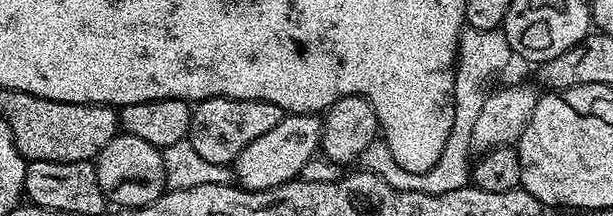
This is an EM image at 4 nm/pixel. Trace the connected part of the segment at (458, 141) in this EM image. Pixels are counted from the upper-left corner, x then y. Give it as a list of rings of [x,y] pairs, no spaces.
[[[466,26],[461,31],[457,41],[457,61],[453,67],[455,72],[455,88],[453,89],[453,103],[455,104],[455,116],[451,124],[451,136],[447,136],[447,144],[443,148],[443,156],[425,174],[399,173],[391,152],[386,148],[384,141],[378,140],[367,151],[368,169],[374,174],[381,175],[388,182],[392,182],[396,190],[414,190],[424,194],[442,194],[451,192],[455,188],[463,188],[471,182],[471,128],[479,117],[479,112],[485,103],[485,96],[490,89],[489,81],[500,70],[509,66],[509,58],[514,57],[514,52],[509,47],[509,41],[504,29],[480,30]]]

